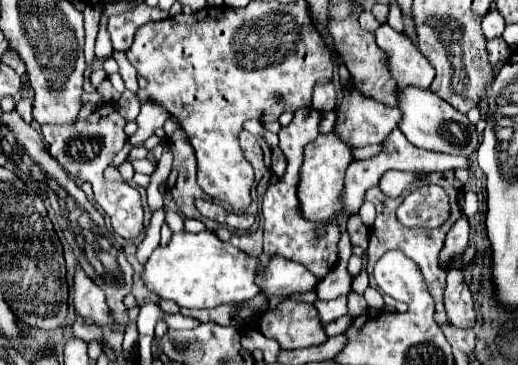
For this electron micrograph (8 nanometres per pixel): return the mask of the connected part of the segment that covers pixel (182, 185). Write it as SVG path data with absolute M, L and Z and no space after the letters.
M177 129L169 137L169 145L173 151L173 169L167 179L167 187L173 195L179 211L185 217L203 221L208 230L215 232L219 228L219 223L203 217L195 207L195 201L203 199L203 189L197 185L197 159L195 151L189 143L189 137L185 135L183 129Z

